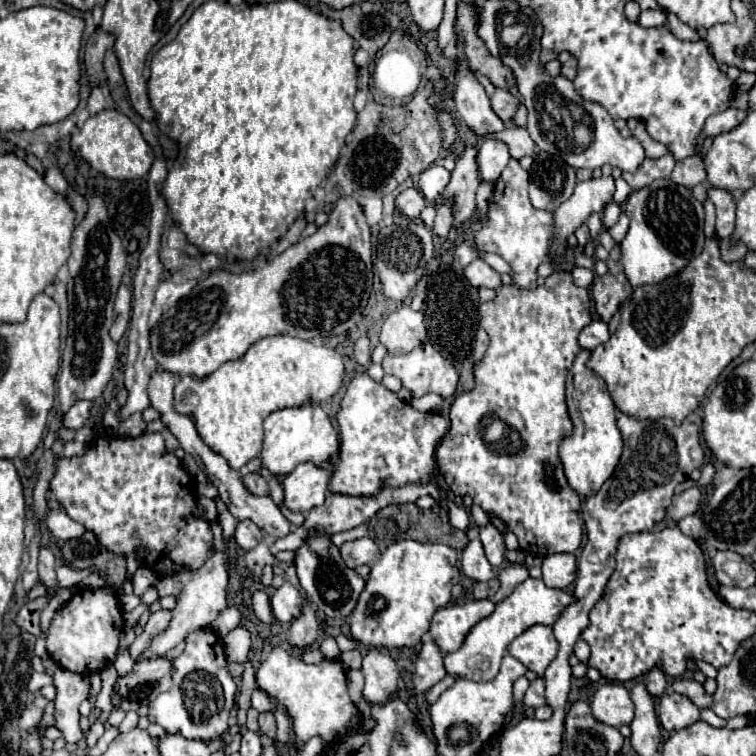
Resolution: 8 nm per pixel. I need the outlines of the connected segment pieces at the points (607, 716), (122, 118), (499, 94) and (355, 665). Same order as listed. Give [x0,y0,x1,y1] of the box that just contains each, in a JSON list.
[[590,683,634,727],[70,109,154,179],[490,89,520,123],[338,651,362,669]]

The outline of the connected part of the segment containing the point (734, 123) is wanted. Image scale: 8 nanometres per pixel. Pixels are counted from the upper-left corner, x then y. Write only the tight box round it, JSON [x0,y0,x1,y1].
[698,107,748,143]

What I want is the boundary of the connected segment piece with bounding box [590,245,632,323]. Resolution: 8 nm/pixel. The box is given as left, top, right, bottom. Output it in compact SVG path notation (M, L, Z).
M616 245L610 251L610 257L606 261L608 271L602 277L594 277L594 283L590 287L596 313L602 321L610 321L610 317L618 311L620 303L632 295L632 285L626 281L626 275L622 271L620 263L620 247Z

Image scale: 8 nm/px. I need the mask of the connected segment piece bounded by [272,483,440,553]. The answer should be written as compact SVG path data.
M432 483L428 485L408 485L408 487L402 487L402 489L382 489L382 493L378 497L350 497L350 495L328 495L326 501L320 505L320 507L314 507L308 515L306 515L306 521L302 527L296 527L294 531L290 531L288 537L284 539L278 539L272 549L274 553L278 551L284 551L284 549L298 549L302 547L308 537L310 537L310 531L316 531L318 535L334 535L334 533L342 533L342 531L350 531L354 527L360 527L364 523L368 523L368 519L372 515L376 515L378 509L386 507L392 503L392 499L398 499L398 503L408 503L408 501L416 501L420 495L432 495L434 499L440 499L440 491L438 487L434 487Z

